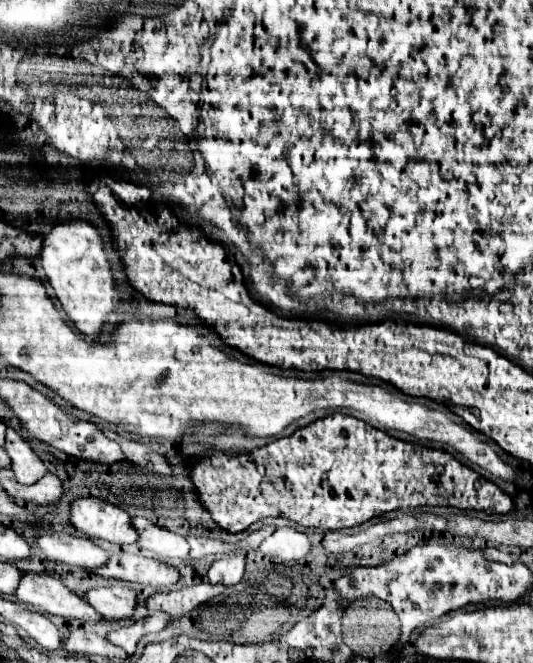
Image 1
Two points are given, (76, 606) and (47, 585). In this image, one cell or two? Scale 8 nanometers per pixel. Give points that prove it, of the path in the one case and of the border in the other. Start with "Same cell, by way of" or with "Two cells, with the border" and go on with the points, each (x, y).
Same cell, by way of (62, 594)

